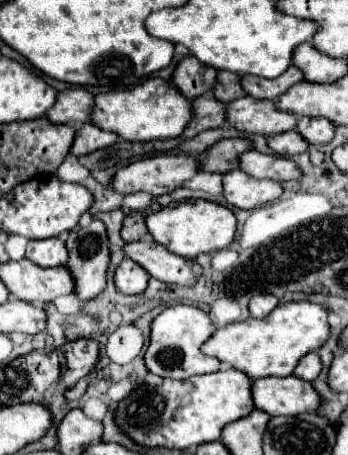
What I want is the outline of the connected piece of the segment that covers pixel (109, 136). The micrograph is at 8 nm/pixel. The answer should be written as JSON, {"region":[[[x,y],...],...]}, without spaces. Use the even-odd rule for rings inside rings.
{"region":[[[86,122],[86,124],[82,126],[82,130],[76,134],[74,144],[72,144],[72,148],[70,148],[70,154],[80,158],[80,156],[86,156],[86,154],[96,152],[96,150],[100,150],[100,148],[108,148],[108,146],[112,146],[116,140],[118,140],[118,136],[116,136],[114,132],[104,132],[104,130],[96,128],[94,124]]]}

